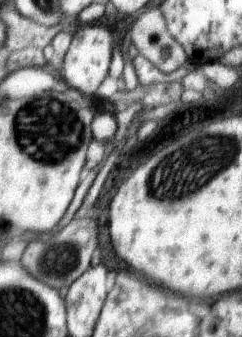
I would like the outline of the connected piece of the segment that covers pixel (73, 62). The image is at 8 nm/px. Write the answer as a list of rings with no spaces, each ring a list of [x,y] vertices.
[[[88,24],[88,26],[79,25],[76,33],[72,34],[72,41],[62,61],[62,67],[59,75],[72,88],[80,90],[86,97],[91,97],[100,86],[100,82],[108,76],[110,68],[110,58],[112,58],[112,34],[98,26],[97,24]]]

